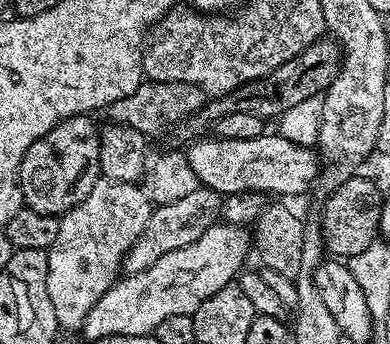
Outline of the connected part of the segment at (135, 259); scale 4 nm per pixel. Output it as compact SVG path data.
M200 186L185 198L176 198L176 202L157 205L150 213L148 226L140 230L140 238L136 238L134 245L126 252L122 262L122 272L129 274L148 270L148 266L152 266L152 262L156 262L159 258L164 258L164 254L196 242L200 234L208 231L213 224L219 223L222 202L223 197L219 193Z

